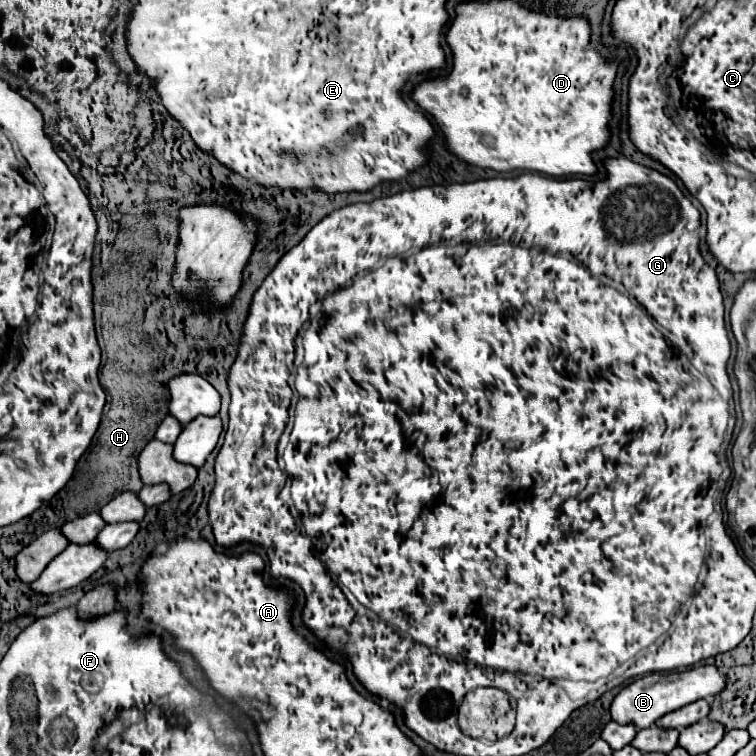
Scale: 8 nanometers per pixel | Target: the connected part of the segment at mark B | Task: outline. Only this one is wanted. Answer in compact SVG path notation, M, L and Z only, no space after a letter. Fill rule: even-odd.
M699 665L685 671L671 673L651 673L629 685L625 685L611 703L611 717L619 723L635 723L639 729L655 725L655 721L683 705L689 705L697 699L717 695L719 689L727 685L727 675L717 669L717 665Z

